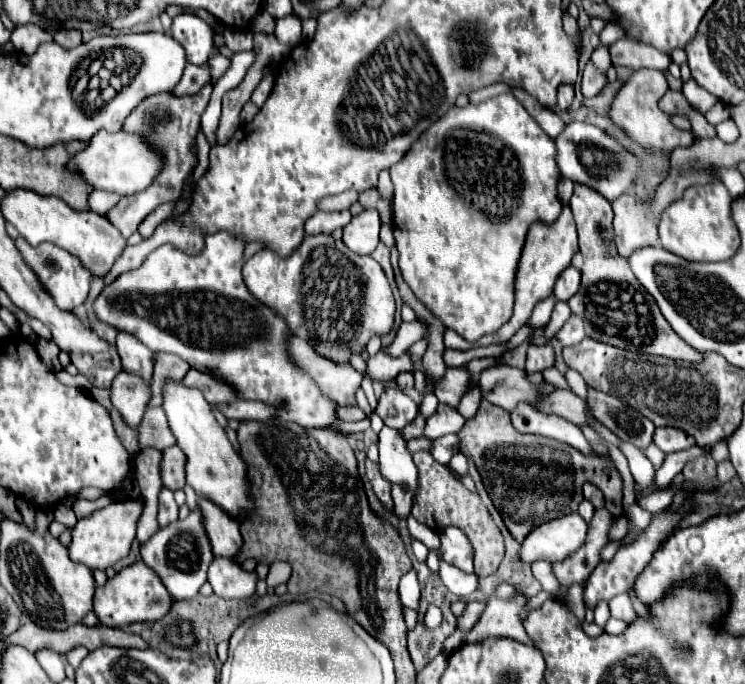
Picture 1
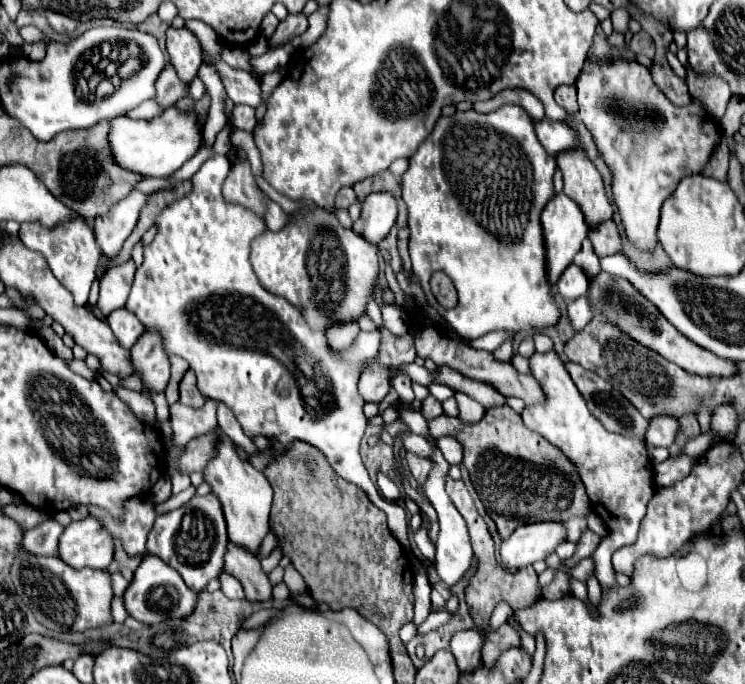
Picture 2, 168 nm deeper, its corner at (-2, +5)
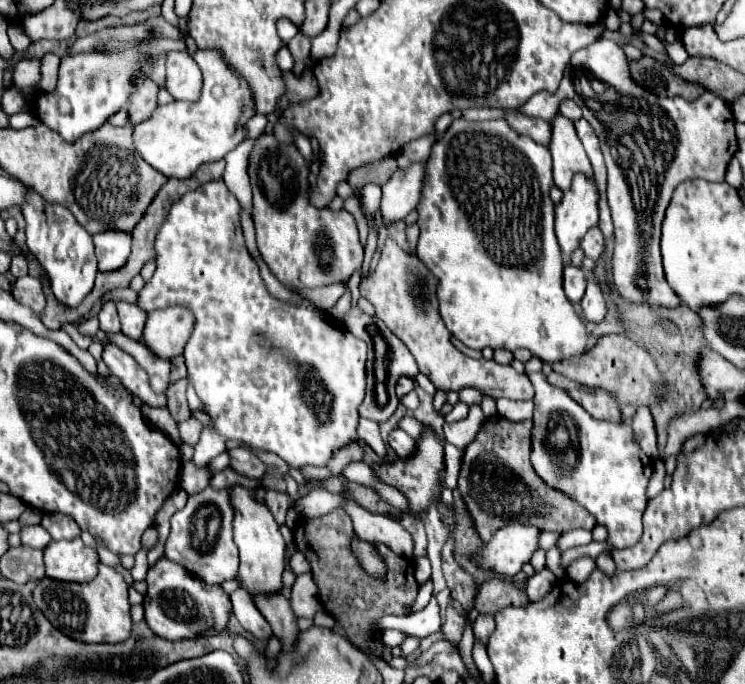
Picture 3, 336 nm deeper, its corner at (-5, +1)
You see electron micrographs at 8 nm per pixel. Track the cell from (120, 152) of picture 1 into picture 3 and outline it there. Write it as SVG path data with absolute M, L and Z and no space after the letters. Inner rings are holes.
M197 50L192 56L202 73L199 100L159 106L151 120L137 124L133 130L135 150L167 178L187 178L199 164L221 160L245 140L243 126L253 116L253 96L247 82L219 60L218 50Z

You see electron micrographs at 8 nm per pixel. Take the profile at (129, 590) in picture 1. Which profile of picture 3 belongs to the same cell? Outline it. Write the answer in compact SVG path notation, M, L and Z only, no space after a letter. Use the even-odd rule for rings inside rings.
M159 558L147 572L147 594L143 596L145 620L149 628L163 638L183 640L195 636L209 636L227 624L227 616L231 614L229 596L215 586L199 582L191 576L183 566L173 564L167 558Z

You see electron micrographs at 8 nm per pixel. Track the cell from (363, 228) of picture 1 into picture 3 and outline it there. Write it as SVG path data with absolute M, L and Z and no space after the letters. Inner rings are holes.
M411 164L405 170L397 170L389 182L385 182L381 198L383 224L395 224L403 220L419 204L419 188L423 182L423 164Z

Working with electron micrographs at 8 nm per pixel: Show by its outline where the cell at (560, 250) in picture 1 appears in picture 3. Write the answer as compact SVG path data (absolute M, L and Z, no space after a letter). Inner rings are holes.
M575 174L571 188L555 206L555 234L565 262L579 248L587 230L597 226L597 198L595 182L583 174Z

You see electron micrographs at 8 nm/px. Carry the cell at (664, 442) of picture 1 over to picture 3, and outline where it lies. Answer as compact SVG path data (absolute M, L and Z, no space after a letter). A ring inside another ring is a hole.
M639 406L639 412L633 416L631 426L633 426L635 438L639 440L639 446L643 448L643 452L647 452L647 456L659 458L655 420L653 420L653 414L651 414L651 410L647 406Z

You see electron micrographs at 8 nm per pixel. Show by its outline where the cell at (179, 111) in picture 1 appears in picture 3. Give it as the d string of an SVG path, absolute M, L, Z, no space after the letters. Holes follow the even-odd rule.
M105 230L93 236L95 254L99 260L101 272L111 272L121 268L129 258L131 232L127 230Z

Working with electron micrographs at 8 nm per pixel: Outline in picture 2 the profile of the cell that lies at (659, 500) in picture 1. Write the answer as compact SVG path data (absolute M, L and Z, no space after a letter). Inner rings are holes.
M556 352L534 354L530 358L530 374L536 378L540 388L544 388L546 400L544 404L524 408L522 420L532 432L544 436L550 444L560 448L564 456L568 456L568 460L572 460L582 484L586 486L588 498L594 504L594 512L604 520L608 536L600 540L598 548L592 552L592 560L594 576L598 578L600 586L608 588L616 584L610 558L620 546L636 542L638 526L646 514L646 504L654 494L654 472L652 462L646 454L646 444L638 436L626 438L608 432L600 424L600 420L590 414L584 398L572 384L572 378L568 376Z

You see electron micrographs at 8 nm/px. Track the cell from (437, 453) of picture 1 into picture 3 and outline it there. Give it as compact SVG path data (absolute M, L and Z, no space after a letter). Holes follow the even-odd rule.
M399 428L391 432L387 442L399 454L399 458L403 458L403 460L409 460L415 454L415 450L417 450L417 442L411 436L407 436L407 432L403 432Z

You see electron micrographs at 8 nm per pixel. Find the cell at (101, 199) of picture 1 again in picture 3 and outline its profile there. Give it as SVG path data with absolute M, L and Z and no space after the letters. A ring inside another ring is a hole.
M259 114L251 116L251 118L249 118L247 122L245 122L245 130L247 130L247 138L255 138L255 136L259 136L259 134L263 132L265 124L267 124L265 116L259 116Z

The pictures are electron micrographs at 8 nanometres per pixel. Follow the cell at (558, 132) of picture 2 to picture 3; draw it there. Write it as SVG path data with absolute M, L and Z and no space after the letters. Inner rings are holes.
M507 112L505 118L511 128L515 128L519 134L529 136L531 140L535 140L537 144L549 146L551 142L551 122L541 120L541 118L531 118L531 116L523 116L523 114L515 114L515 112Z

